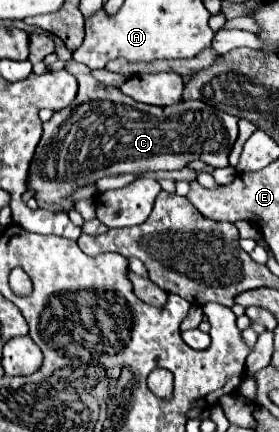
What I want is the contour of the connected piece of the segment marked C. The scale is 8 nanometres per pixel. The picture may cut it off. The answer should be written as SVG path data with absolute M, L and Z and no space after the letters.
M70 60L66 62L64 70L72 72L72 76L76 76L78 80L78 94L76 94L76 104L64 108L64 110L56 110L54 116L44 124L44 134L42 134L42 140L38 142L36 146L36 152L34 152L34 158L32 158L32 164L30 164L30 170L28 170L28 190L34 192L34 198L38 202L46 202L46 204L60 204L64 212L70 212L74 208L74 202L72 202L72 194L80 188L80 186L86 186L86 184L94 184L98 182L100 178L106 178L106 176L118 176L118 174L132 174L132 172L148 172L148 170L180 170L184 166L188 166L188 162L194 162L194 160L202 160L214 168L224 168L228 166L228 154L232 150L232 144L236 142L236 136L238 136L238 118L232 116L232 114L226 114L222 110L216 110L200 100L180 100L178 104L174 106L150 106L150 104L140 104L136 100L132 100L130 96L122 94L118 88L112 88L112 86L106 86L102 82L98 82L92 74L90 74L90 68L76 62L76 60Z

